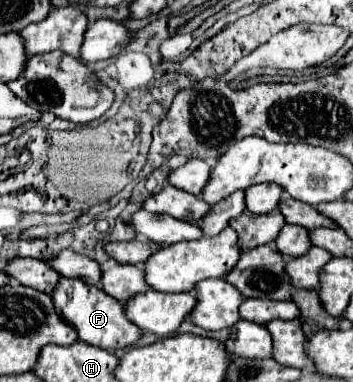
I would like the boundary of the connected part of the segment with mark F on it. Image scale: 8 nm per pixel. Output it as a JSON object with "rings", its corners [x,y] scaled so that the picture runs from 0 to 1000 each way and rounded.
{"rings":[[[173,728],[167,749],[144,775],[161,812],[173,812],[178,838],[218,864],[224,890],[258,906],[275,906],[292,916],[337,916],[337,911],[382,906],[388,890],[405,880],[405,864],[354,827],[354,796],[292,770],[292,759],[275,749],[241,743],[235,733],[218,733],[218,728]]]}

